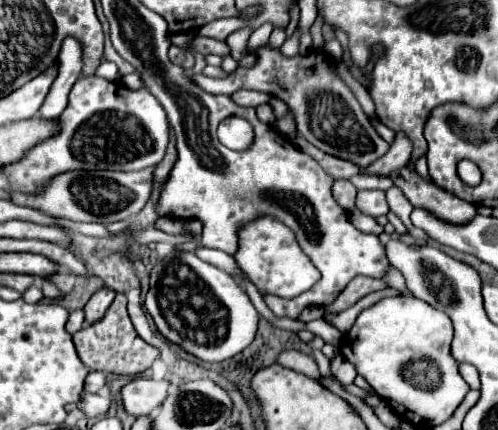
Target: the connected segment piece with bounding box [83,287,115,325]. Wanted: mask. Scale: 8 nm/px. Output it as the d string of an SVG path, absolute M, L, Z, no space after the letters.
M107 287L95 291L93 297L87 301L87 305L83 307L83 311L85 311L85 325L91 325L91 323L99 321L105 315L105 311L109 309L109 305L113 303L113 297L115 297L115 291L107 289Z

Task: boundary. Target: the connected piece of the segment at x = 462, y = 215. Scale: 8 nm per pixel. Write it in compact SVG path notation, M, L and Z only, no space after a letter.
M395 171L393 183L405 193L413 207L425 209L441 221L447 221L451 225L465 225L467 221L473 221L473 217L477 217L475 205L469 205L467 201L461 201L451 193L443 193L443 189L437 189L433 183L423 181L415 171Z

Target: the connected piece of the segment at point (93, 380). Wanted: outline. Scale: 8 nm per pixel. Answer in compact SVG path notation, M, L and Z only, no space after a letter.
M91 371L89 375L87 375L87 379L85 379L85 385L83 385L83 389L87 391L87 393L97 393L103 385L107 383L107 375L105 373L99 373L99 371Z

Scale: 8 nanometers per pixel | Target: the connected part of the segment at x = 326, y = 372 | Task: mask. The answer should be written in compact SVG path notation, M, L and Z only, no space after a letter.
M312 350L314 360L316 361L321 377L334 377L330 370L330 359L328 359L321 350Z

